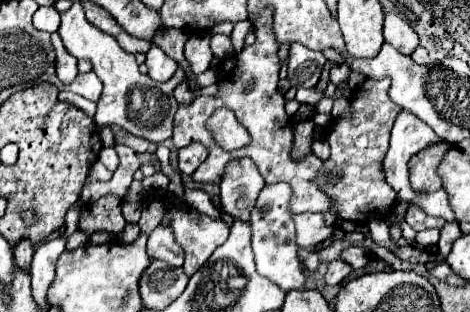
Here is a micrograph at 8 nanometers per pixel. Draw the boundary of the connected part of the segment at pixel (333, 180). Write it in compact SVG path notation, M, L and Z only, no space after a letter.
M366 79L360 89L356 89L350 97L350 117L338 117L328 133L330 157L318 171L316 185L330 199L330 207L324 213L324 221L330 227L340 221L359 221L365 215L366 221L384 217L384 205L394 205L396 191L386 183L382 171L382 159L388 151L390 129L396 121L396 115L402 111L388 97L390 79Z

